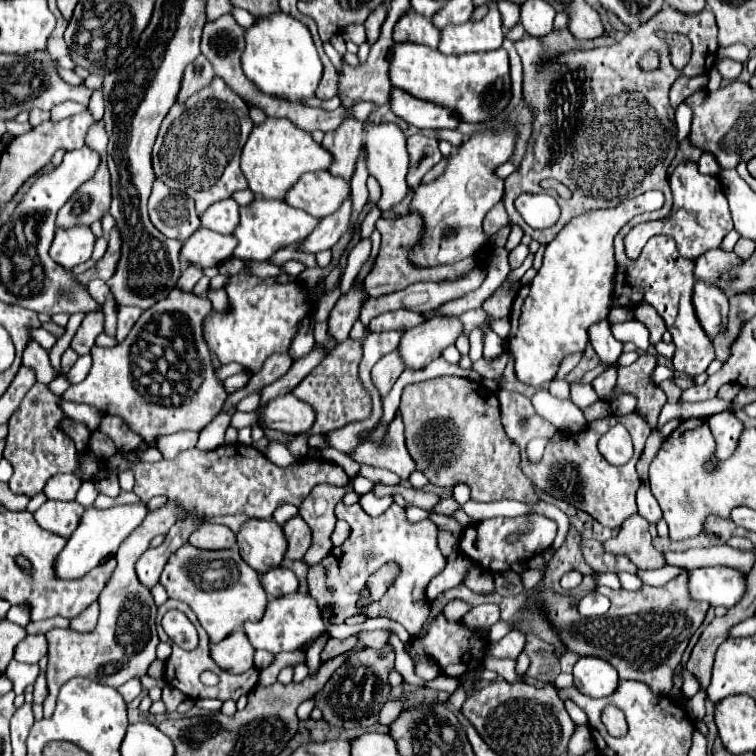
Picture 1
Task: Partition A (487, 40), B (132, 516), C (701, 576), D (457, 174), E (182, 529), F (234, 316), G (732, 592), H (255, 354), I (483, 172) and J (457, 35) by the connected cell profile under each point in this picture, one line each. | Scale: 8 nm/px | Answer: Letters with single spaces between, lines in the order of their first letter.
A J
B
C G
D I
E
F H

